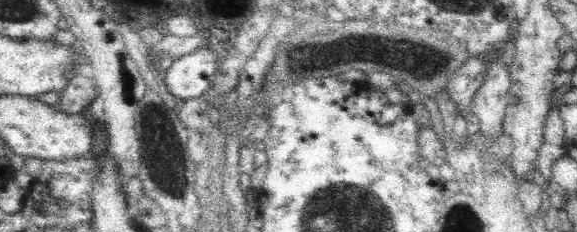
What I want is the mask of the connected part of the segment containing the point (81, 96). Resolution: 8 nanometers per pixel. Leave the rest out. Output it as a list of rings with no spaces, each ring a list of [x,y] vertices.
[[[77,74],[60,94],[61,102],[56,105],[56,109],[67,114],[81,113],[86,107],[98,104],[96,95],[94,81]]]

